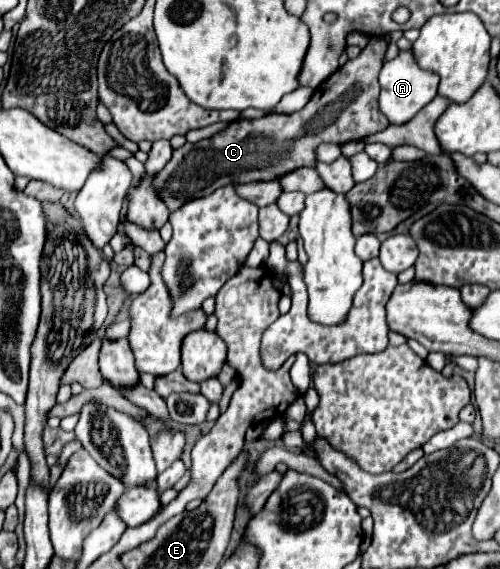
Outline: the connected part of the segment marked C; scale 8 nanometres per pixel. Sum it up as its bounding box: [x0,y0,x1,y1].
[152,37,390,211]

